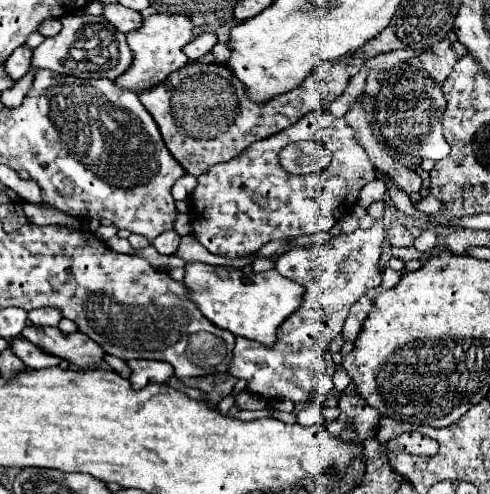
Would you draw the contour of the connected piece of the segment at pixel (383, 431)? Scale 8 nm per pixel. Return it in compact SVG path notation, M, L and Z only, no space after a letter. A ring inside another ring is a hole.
M381 417L377 441L379 441L381 445L385 445L390 438L394 438L410 428L411 425L403 421L395 421L395 419L385 419L385 417Z

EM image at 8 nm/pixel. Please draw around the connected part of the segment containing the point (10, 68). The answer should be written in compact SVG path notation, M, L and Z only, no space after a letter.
M27 45L17 47L17 49L9 55L9 59L5 61L5 69L7 69L7 73L11 75L11 79L17 81L17 79L21 79L21 75L27 73L29 63L31 63L31 55L33 55L33 49L27 47Z

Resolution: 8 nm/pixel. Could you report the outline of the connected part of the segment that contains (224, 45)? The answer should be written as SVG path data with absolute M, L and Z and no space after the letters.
M229 39L219 41L217 47L213 47L213 53L215 53L215 63L227 63L229 55L231 55L231 51L229 51Z

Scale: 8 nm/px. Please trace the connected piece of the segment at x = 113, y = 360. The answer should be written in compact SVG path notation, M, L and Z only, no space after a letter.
M105 355L105 361L111 365L111 369L115 371L115 373L119 373L121 377L125 377L125 379L129 379L129 365L125 363L125 361L121 361L121 359L117 359L117 357L113 357L113 355Z

